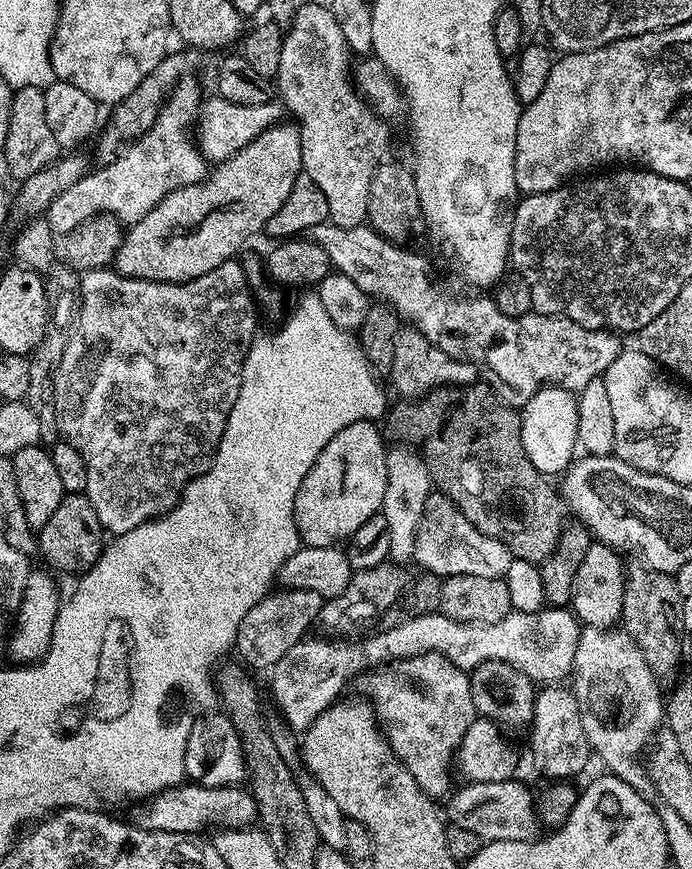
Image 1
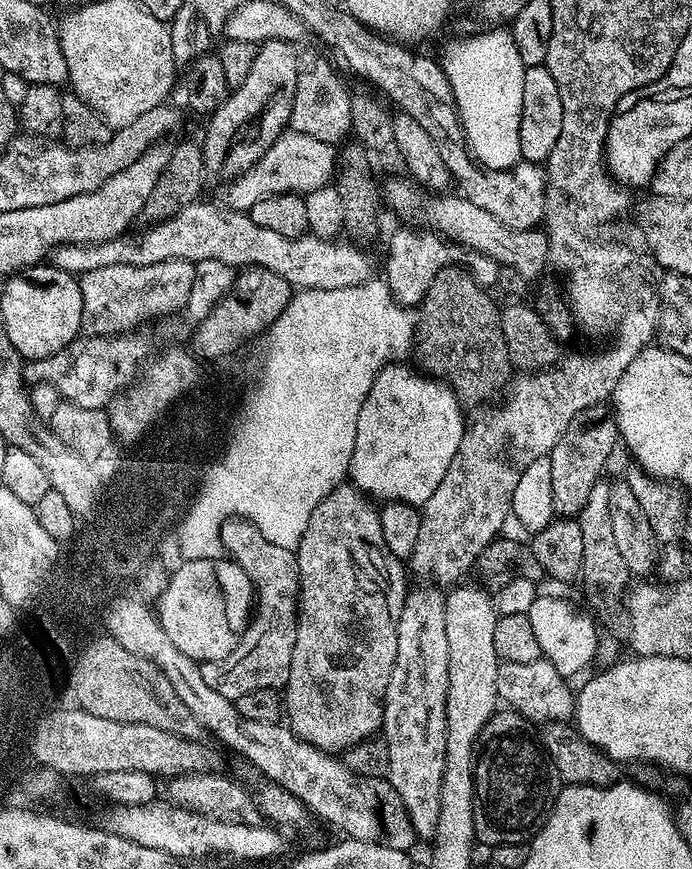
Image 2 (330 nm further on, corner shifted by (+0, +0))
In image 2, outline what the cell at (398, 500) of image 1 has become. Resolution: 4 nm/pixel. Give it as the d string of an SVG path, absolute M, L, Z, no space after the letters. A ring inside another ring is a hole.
M409 595L404 601L398 622L398 650L384 696L382 735L386 746L392 744L392 758L388 761L386 779L392 783L402 806L408 811L417 837L431 838L436 834L438 806L442 794L442 774L446 770L446 694L450 682L450 649L446 646L446 614L444 596Z

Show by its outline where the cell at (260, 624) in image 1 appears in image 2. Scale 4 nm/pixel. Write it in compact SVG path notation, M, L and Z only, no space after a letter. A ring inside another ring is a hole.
M227 520L220 531L220 543L231 559L242 561L252 579L254 615L233 652L221 660L203 661L200 669L210 690L218 690L218 694L235 702L243 695L258 690L280 690L285 687L290 674L291 651L294 650L300 607L300 567L293 549L274 546L274 542L270 542L270 538L266 538L251 520Z

